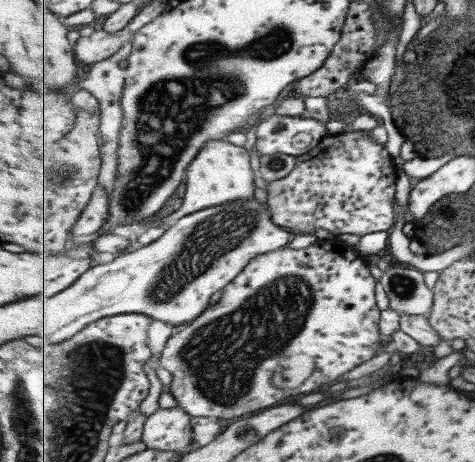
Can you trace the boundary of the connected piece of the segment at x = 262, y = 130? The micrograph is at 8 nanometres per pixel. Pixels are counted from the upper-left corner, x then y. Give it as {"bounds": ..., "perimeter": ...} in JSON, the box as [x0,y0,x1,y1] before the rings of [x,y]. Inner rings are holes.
{"bounds":[256,116,327,156],"perimeter":[[[309,116],[267,117],[257,124],[256,147],[259,154],[290,154],[303,156],[313,150],[327,131],[323,128],[326,122]]]}

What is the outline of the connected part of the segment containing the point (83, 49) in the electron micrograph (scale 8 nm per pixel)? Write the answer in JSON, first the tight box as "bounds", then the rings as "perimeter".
{"bounds":[75,28,133,66],"perimeter":[[[104,28],[95,30],[89,36],[83,36],[75,42],[76,58],[89,66],[107,60],[117,54],[129,39],[133,41],[133,36],[129,28],[123,28],[115,34],[107,32]]]}

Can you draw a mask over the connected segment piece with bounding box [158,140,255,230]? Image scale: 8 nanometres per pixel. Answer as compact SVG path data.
M209 140L200 154L197 154L196 160L189 164L182 205L176 212L159 219L158 226L167 230L184 216L253 196L255 196L255 174L253 174L249 152L244 147L235 146L226 140Z

